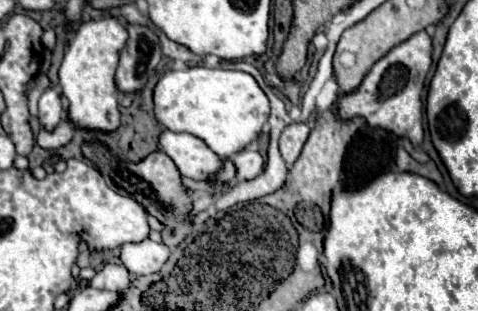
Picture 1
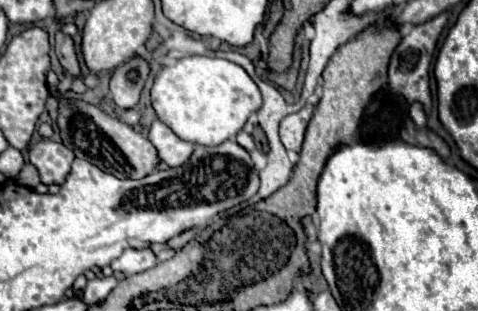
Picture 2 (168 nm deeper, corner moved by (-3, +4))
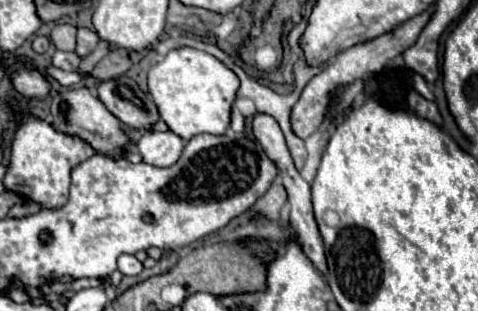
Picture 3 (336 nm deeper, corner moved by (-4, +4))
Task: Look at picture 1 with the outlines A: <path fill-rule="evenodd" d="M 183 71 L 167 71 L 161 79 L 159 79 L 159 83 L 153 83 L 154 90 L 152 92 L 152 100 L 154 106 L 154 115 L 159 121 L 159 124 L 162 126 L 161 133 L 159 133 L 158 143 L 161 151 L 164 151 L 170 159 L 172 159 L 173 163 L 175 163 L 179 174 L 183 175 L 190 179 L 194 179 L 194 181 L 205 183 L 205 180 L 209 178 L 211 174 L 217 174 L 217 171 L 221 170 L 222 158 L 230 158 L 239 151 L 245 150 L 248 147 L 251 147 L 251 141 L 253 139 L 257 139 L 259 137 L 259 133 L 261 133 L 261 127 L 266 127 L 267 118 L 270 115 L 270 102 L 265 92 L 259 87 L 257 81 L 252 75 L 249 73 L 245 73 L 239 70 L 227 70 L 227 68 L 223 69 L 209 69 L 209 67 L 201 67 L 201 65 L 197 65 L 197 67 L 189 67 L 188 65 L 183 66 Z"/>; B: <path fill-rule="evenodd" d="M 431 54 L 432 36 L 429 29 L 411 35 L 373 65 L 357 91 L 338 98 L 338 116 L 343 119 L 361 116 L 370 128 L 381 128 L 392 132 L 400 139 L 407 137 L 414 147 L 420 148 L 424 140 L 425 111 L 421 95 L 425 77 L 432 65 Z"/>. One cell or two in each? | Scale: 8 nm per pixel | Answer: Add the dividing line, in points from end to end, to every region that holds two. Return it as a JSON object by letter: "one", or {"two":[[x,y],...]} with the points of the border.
{"A":{"two":[[162,128],[165,127],[171,130],[194,134],[221,158]]},"B":"one"}

